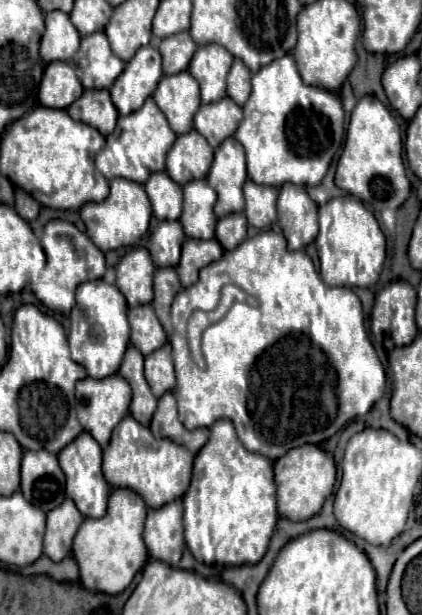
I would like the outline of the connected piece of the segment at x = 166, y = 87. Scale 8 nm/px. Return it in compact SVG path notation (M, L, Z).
M188 71L164 75L152 97L176 135L188 133L192 129L194 113L200 107L200 89Z

